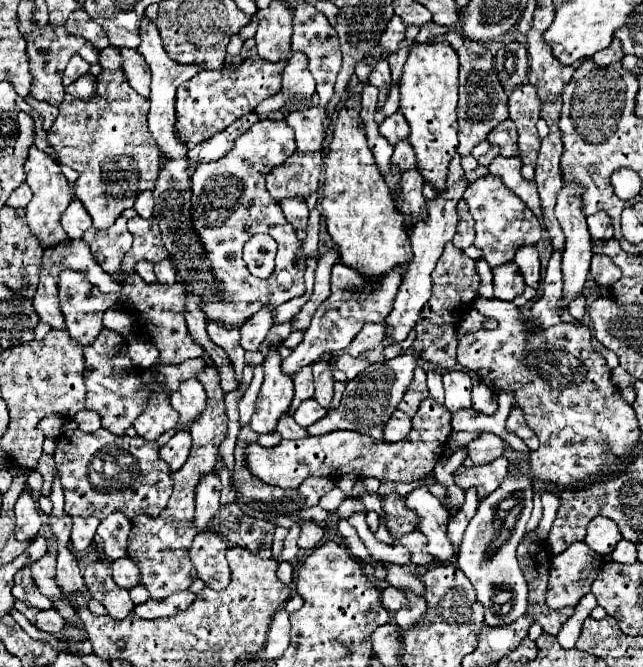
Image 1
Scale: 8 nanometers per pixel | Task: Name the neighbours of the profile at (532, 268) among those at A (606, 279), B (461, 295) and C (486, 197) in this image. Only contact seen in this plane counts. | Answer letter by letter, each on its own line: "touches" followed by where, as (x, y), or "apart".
A: apart
B: apart
C: touches (520, 248)

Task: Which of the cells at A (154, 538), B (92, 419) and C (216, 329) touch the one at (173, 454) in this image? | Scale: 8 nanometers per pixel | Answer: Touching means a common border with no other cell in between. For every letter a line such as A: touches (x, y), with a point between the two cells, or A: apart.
A: touches (189, 452)
B: apart
C: apart

